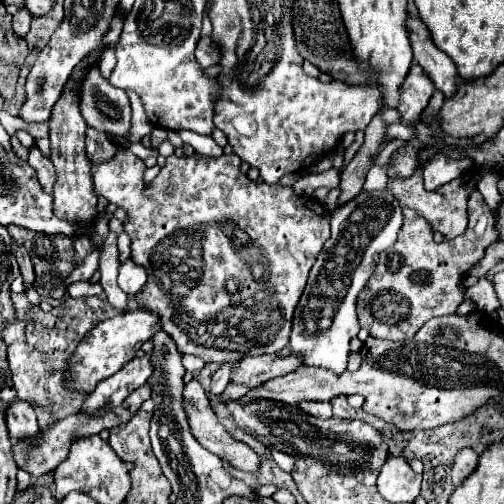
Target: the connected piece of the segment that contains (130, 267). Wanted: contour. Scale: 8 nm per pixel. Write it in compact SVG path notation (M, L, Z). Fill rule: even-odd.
M126 260L124 264L120 264L120 268L118 268L118 286L128 296L134 296L136 292L140 292L144 284L146 284L146 270L142 266L138 266L132 260Z

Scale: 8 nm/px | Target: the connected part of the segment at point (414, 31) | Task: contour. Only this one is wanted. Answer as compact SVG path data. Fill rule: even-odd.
M408 12L406 20L408 36L410 36L410 46L414 52L414 60L422 66L422 70L432 78L434 86L444 92L446 98L454 96L456 86L458 86L458 72L456 64L434 46L430 40L430 32L424 28L424 24L418 20L418 16Z

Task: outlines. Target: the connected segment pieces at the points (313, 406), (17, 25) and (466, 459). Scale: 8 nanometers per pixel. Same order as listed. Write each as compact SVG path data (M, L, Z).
M300 402L298 408L302 408L306 414L314 418L332 418L332 406L328 402Z
M24 8L18 10L14 14L14 18L12 18L12 30L14 30L14 34L20 36L20 38L24 38L28 34L28 30L30 30L30 22L32 22L30 12L26 12Z
M464 448L462 452L458 452L458 460L454 462L452 468L454 486L460 486L476 470L476 464L478 464L478 454L472 448Z

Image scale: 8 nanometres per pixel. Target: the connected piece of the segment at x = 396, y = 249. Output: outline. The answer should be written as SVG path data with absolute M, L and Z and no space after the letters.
M474 190L468 200L468 228L462 236L436 244L432 240L432 228L412 208L404 206L404 224L398 232L394 246L378 256L374 274L366 288L358 294L356 312L360 328L366 328L370 336L380 340L408 340L422 328L422 324L434 316L454 314L462 304L462 278L482 260L484 250L494 240L494 216L484 202L482 194Z

